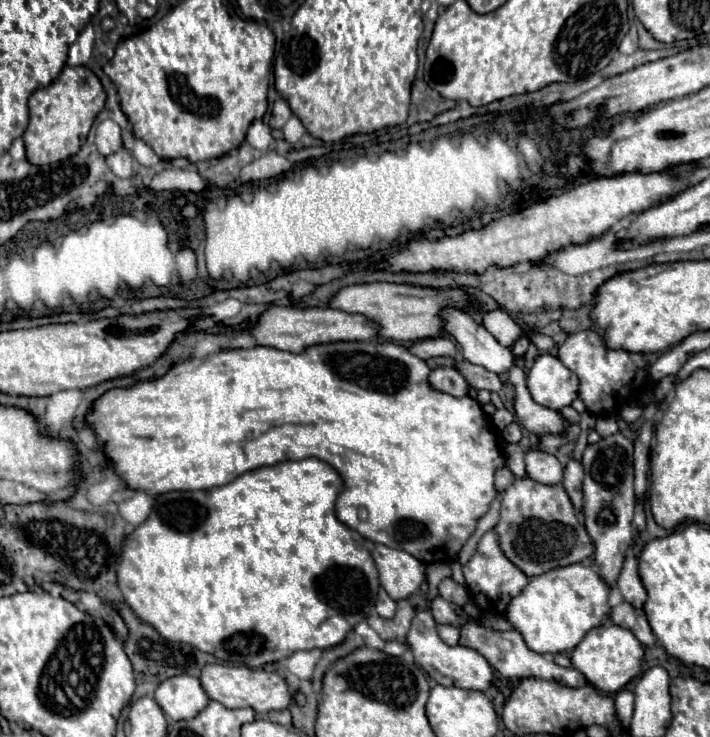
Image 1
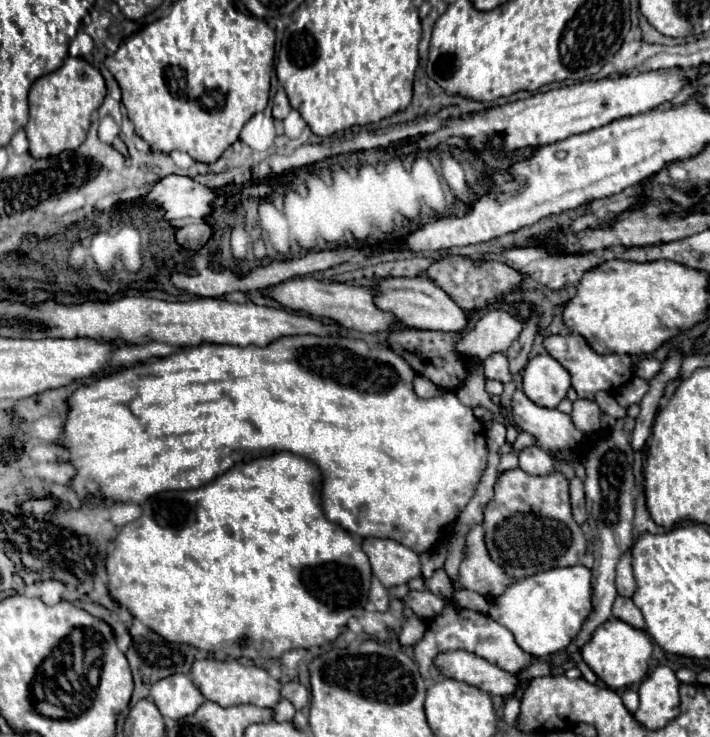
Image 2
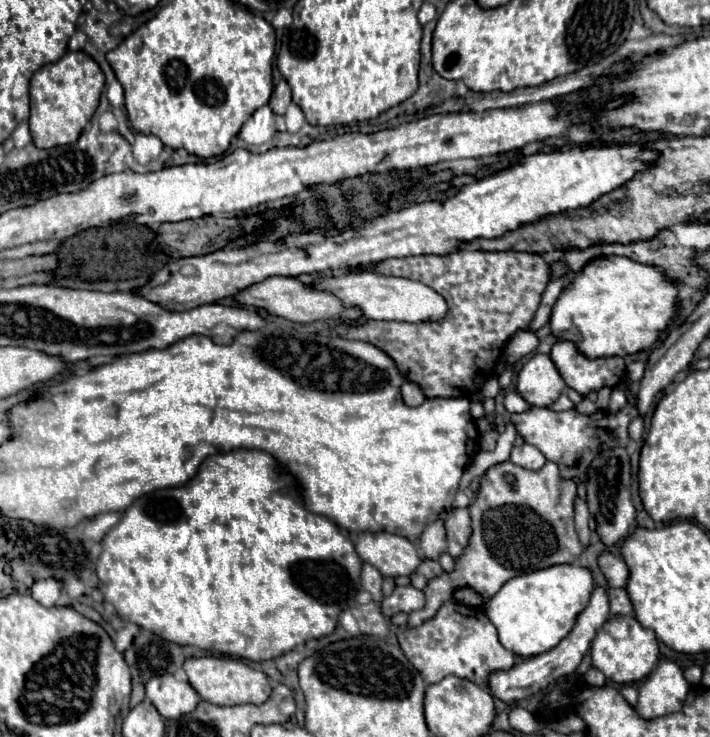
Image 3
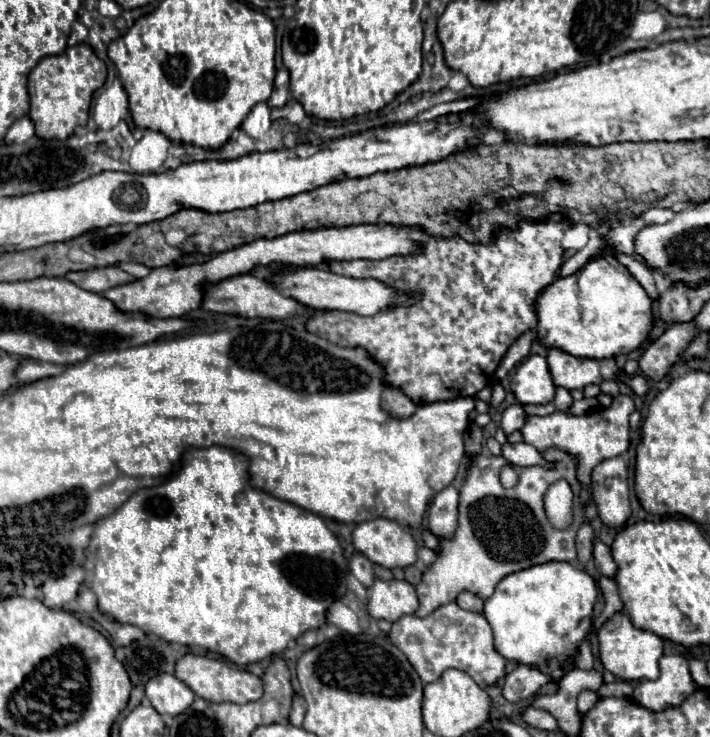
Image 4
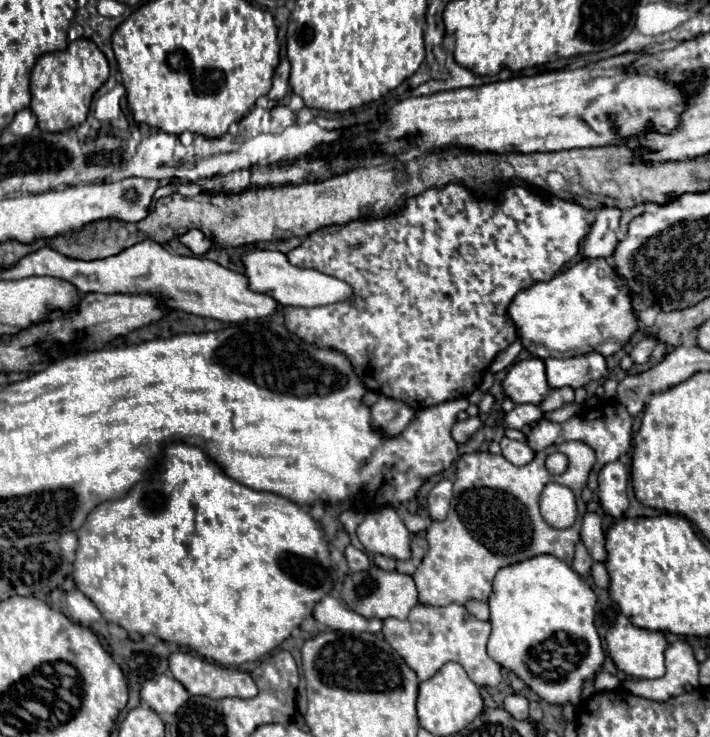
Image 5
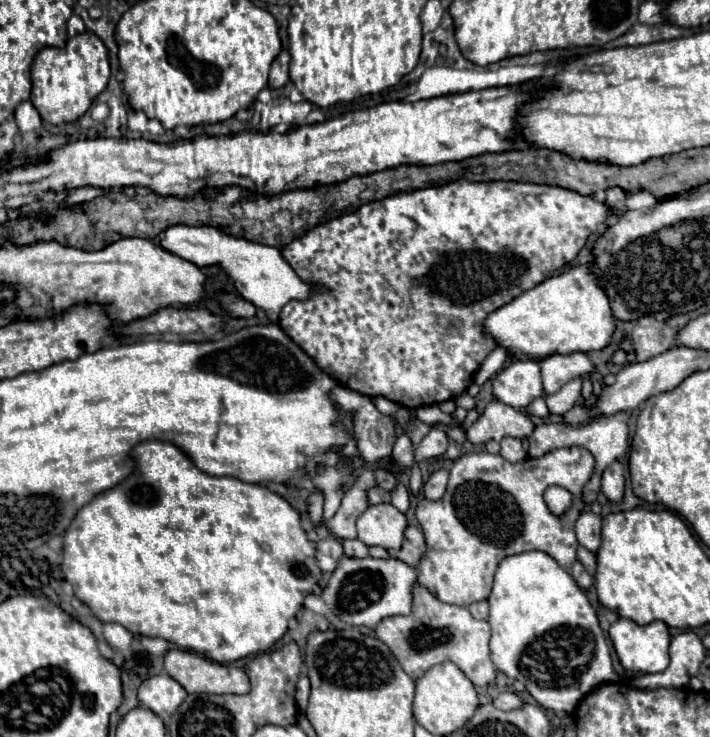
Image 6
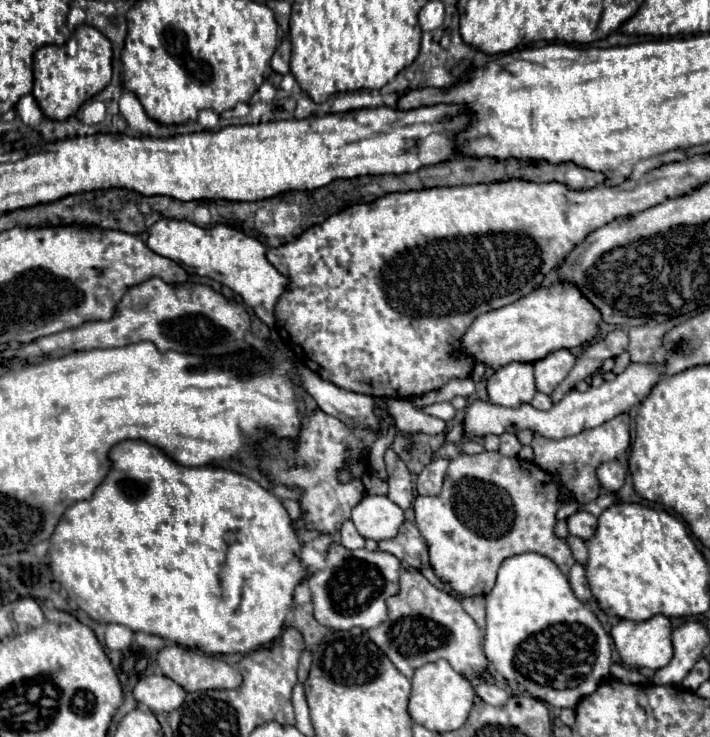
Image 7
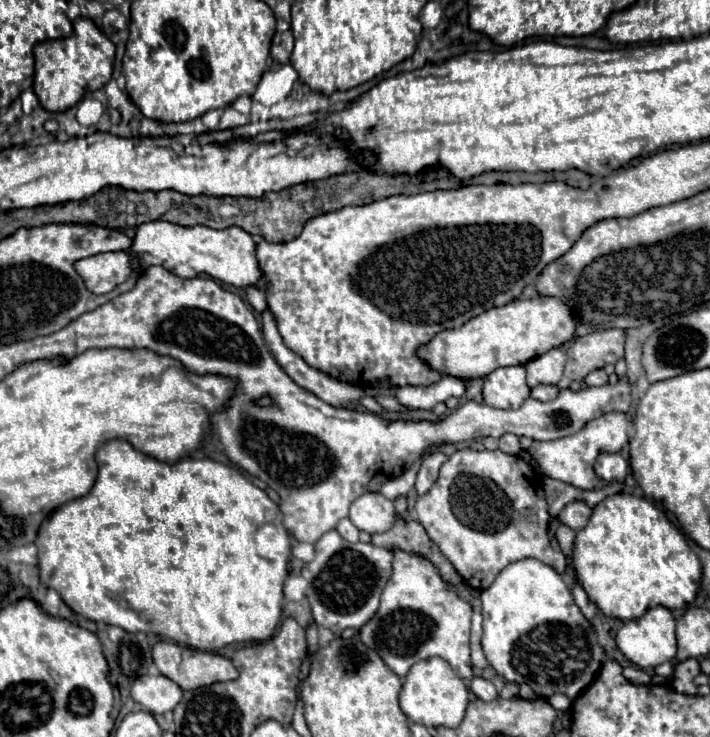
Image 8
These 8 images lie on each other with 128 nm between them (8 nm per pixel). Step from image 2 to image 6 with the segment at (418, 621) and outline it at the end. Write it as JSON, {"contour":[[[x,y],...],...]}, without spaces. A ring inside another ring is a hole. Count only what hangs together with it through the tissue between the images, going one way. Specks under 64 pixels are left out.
{"contour":[[[558,448],[556,452],[548,452],[542,458],[530,458],[522,464],[512,464],[504,460],[500,454],[488,454],[488,452],[472,452],[458,458],[450,468],[450,482],[448,490],[442,500],[420,500],[418,502],[418,522],[422,526],[424,538],[426,538],[426,554],[416,566],[418,584],[430,590],[434,598],[446,604],[456,606],[470,606],[472,602],[486,600],[492,590],[492,578],[500,564],[500,560],[522,554],[530,550],[540,550],[550,554],[564,570],[570,570],[576,560],[576,548],[578,540],[574,534],[574,524],[584,510],[582,502],[582,488],[590,480],[594,470],[594,456],[586,448]],[[550,486],[574,486],[574,506],[564,512],[562,516],[554,516],[546,504],[544,504],[544,490]],[[480,532],[488,532],[488,540],[482,538]]]}

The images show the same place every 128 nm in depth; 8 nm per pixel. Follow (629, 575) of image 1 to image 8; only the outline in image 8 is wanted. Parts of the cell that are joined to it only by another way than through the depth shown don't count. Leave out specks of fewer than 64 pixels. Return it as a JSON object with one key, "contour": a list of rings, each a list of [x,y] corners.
{"contour":[[[572,502],[572,504],[568,504],[568,506],[560,512],[558,520],[560,520],[562,524],[568,524],[568,528],[572,528],[572,530],[578,532],[578,530],[582,530],[582,528],[588,524],[590,514],[592,514],[592,508],[590,508],[590,506],[586,506],[584,502]]]}

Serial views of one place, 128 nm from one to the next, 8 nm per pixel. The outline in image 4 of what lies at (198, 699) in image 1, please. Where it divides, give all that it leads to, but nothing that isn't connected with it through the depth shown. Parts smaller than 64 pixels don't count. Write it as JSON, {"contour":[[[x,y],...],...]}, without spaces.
{"contour":[[[158,674],[146,684],[146,698],[158,714],[178,716],[194,702],[194,692],[174,674]]]}

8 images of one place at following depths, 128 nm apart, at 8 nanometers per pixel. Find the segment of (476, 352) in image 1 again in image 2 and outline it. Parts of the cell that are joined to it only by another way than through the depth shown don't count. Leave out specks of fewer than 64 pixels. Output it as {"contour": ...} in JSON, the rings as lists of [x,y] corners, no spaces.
{"contour":[[[384,278],[378,284],[376,306],[392,312],[406,328],[416,330],[442,330],[442,332],[466,332],[468,316],[466,312],[432,280],[428,278]]]}

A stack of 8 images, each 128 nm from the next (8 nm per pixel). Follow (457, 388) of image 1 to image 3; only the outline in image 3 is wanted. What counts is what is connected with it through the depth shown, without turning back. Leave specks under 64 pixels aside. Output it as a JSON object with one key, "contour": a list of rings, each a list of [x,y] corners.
{"contour":[[[408,380],[402,384],[402,396],[404,396],[404,402],[408,406],[420,406],[426,400],[424,392],[420,392],[420,386],[418,384],[412,384]]]}

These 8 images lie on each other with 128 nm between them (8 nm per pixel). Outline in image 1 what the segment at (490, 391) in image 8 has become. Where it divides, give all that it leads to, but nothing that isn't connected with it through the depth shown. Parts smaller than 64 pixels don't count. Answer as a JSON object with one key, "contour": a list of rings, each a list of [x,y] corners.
{"contour":[[[552,354],[536,358],[526,378],[526,386],[532,398],[550,410],[570,406],[574,398],[578,398],[578,376]]]}

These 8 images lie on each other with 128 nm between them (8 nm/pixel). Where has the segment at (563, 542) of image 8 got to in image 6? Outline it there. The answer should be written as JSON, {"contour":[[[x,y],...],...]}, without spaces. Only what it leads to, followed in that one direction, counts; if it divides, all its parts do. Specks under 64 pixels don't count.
{"contour":[[[578,546],[578,560],[584,564],[584,568],[588,570],[590,576],[596,574],[596,556],[592,552],[588,552],[584,546]]]}

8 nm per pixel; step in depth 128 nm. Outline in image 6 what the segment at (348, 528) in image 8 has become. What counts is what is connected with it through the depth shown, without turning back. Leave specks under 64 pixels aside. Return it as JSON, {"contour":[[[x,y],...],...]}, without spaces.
{"contour":[[[344,540],[344,554],[354,558],[364,558],[368,556],[368,546],[360,540]]]}

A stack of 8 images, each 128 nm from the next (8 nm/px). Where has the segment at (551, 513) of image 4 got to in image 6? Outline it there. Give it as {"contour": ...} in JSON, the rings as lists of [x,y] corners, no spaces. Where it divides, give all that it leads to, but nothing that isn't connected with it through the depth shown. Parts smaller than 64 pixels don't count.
{"contour":[[[550,486],[544,492],[544,500],[546,500],[546,504],[548,504],[550,510],[552,510],[552,504],[554,504],[556,514],[562,514],[562,512],[566,512],[570,508],[572,495],[569,491],[561,487]]]}

